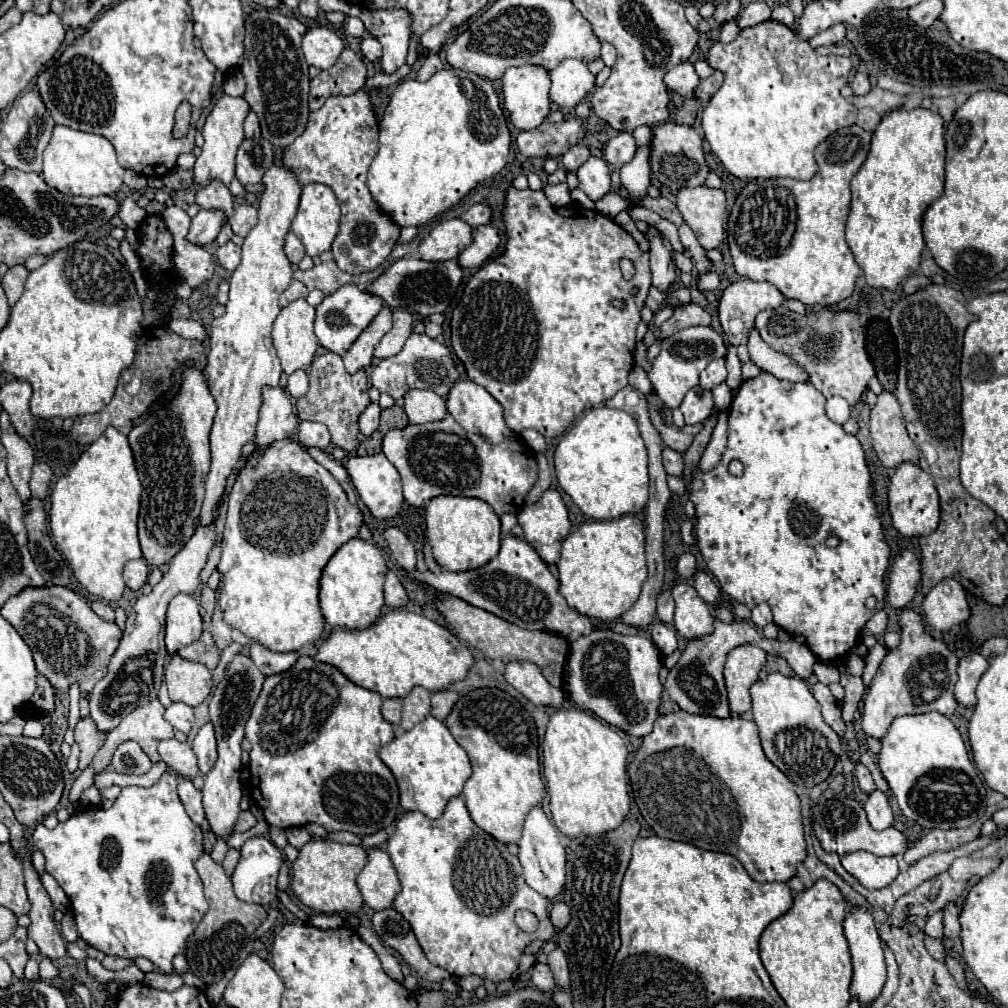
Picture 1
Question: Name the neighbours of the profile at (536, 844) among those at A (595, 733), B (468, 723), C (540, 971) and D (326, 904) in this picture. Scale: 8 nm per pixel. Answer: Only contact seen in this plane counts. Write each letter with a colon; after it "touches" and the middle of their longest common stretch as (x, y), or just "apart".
A: touches (554, 824)
B: touches (524, 819)
C: apart
D: apart

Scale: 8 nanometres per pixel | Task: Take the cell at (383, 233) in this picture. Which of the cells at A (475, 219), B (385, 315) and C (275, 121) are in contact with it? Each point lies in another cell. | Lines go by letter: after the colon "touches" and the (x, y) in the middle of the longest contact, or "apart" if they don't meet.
A: apart
B: apart
C: touches (299, 134)

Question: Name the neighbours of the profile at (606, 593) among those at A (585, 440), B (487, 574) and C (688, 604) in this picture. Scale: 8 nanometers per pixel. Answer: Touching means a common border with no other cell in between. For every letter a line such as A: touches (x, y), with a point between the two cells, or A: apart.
A: touches (613, 518)
B: touches (567, 602)
C: apart

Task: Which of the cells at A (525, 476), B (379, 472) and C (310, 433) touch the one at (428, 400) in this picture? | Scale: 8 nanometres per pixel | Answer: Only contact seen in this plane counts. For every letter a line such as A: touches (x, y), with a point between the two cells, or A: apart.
A: touches (428, 421)
B: apart
C: apart

